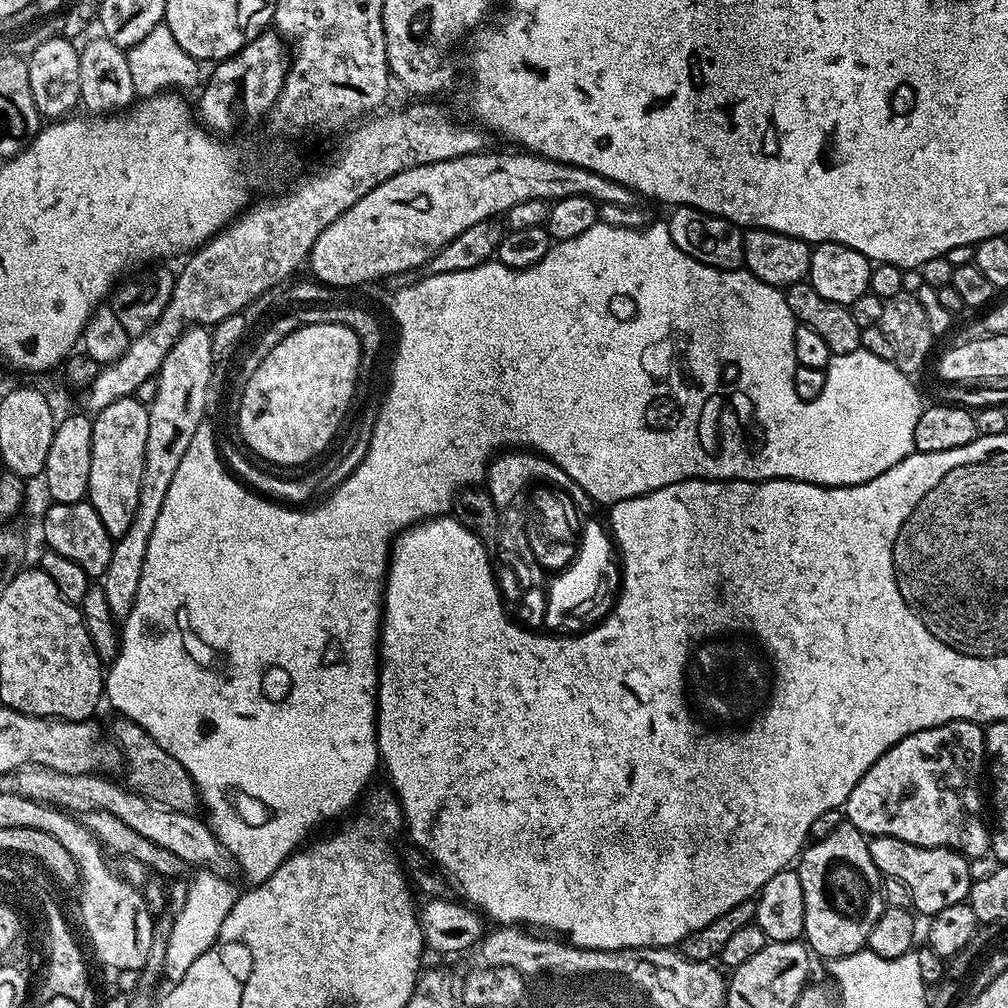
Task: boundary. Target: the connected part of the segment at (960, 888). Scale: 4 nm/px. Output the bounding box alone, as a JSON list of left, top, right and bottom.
[868,836,974,918]

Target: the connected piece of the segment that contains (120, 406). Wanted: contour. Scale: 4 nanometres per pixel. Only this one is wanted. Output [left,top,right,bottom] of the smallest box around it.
[89,396,148,538]

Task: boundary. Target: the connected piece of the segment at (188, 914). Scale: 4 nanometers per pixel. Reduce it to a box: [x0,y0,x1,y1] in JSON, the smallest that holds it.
[163,870,238,982]

